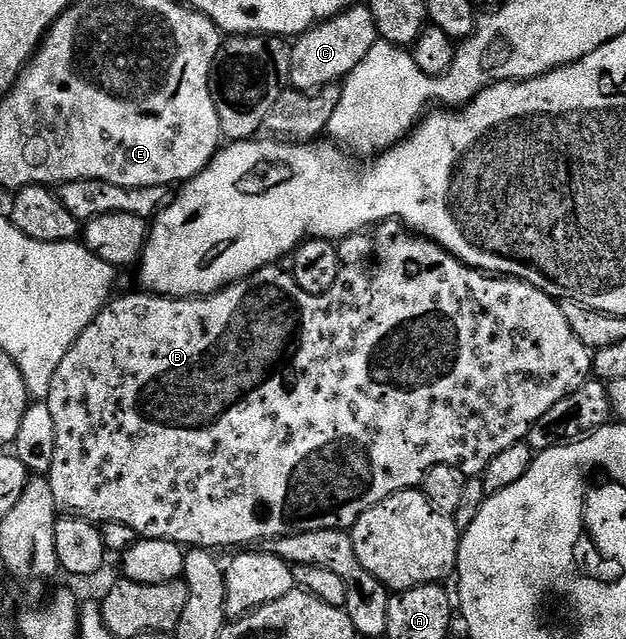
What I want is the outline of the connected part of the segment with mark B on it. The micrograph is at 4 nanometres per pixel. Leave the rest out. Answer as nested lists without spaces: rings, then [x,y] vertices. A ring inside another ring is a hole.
[[[383,221],[383,222],[382,222],[382,224],[380,224],[380,225],[375,225],[375,226],[373,226],[373,227],[371,227],[371,228],[369,228],[369,229],[367,229],[367,230],[365,230],[365,231],[363,231],[363,232],[361,232],[361,233],[353,233],[353,234],[352,234],[352,236],[350,236],[350,237],[343,237],[343,238],[341,238],[341,241],[340,241],[340,248],[341,248],[341,250],[342,250],[342,270],[341,270],[341,271],[340,271],[340,275],[339,275],[339,276],[338,276],[338,282],[336,282],[336,283],[335,283],[335,284],[334,284],[334,285],[333,285],[333,286],[332,286],[332,288],[330,288],[330,289],[329,289],[329,291],[328,291],[328,292],[326,292],[326,293],[309,293],[309,292],[308,292],[308,291],[304,291],[304,287],[300,287],[300,283],[299,283],[299,282],[298,282],[298,280],[297,280],[297,279],[295,279],[295,278],[294,278],[294,274],[293,274],[293,272],[290,272],[290,271],[287,271],[287,270],[286,270],[286,273],[285,273],[285,271],[284,271],[284,270],[282,270],[282,269],[278,269],[278,268],[282,268],[282,267],[267,267],[267,268],[264,268],[264,269],[262,269],[262,270],[261,270],[261,271],[260,271],[260,272],[259,272],[259,273],[254,273],[254,274],[252,274],[252,275],[251,275],[251,277],[248,277],[248,278],[246,278],[246,280],[244,280],[244,281],[235,281],[235,282],[234,282],[234,284],[233,284],[233,285],[227,285],[227,286],[226,286],[226,288],[225,288],[225,289],[219,289],[219,290],[218,290],[218,292],[217,292],[217,293],[212,293],[212,294],[209,294],[209,295],[207,295],[207,296],[204,296],[204,297],[184,297],[184,298],[181,298],[181,297],[168,297],[168,296],[165,296],[165,295],[163,295],[163,294],[160,294],[160,293],[152,293],[152,292],[149,292],[149,291],[141,291],[141,292],[142,292],[142,293],[130,293],[130,294],[128,294],[128,295],[127,295],[127,297],[118,297],[118,296],[115,296],[115,297],[114,297],[114,298],[113,298],[113,300],[111,300],[111,301],[110,301],[110,302],[109,302],[109,303],[107,303],[107,304],[106,304],[106,305],[105,305],[105,306],[104,306],[104,307],[103,307],[103,309],[102,309],[102,310],[101,310],[101,311],[100,311],[100,312],[99,312],[99,313],[98,313],[98,316],[97,316],[97,317],[95,317],[95,318],[94,318],[94,321],[93,321],[93,322],[92,322],[92,324],[91,324],[91,325],[89,325],[89,326],[88,326],[88,328],[87,328],[87,329],[85,329],[85,331],[84,331],[84,332],[82,332],[82,333],[81,333],[81,334],[80,334],[80,335],[79,335],[79,337],[78,337],[78,338],[77,338],[77,339],[76,339],[76,343],[72,343],[72,347],[71,347],[71,348],[70,348],[70,350],[69,350],[69,351],[68,351],[68,355],[64,355],[64,359],[60,359],[60,367],[56,367],[56,375],[55,375],[55,376],[54,376],[54,378],[53,378],[53,379],[52,379],[52,383],[51,383],[51,384],[50,384],[50,396],[49,396],[49,398],[48,398],[48,404],[49,404],[49,406],[50,406],[50,410],[51,410],[51,411],[52,411],[52,413],[53,413],[53,415],[54,415],[54,418],[55,418],[55,419],[56,419],[56,455],[55,455],[55,456],[54,456],[54,458],[53,458],[53,459],[52,459],[52,463],[51,463],[51,464],[50,464],[50,467],[49,467],[49,470],[48,470],[48,476],[49,476],[49,478],[50,478],[50,482],[51,482],[51,483],[52,483],[52,495],[56,495],[56,503],[57,503],[57,504],[58,504],[58,507],[59,507],[59,510],[62,510],[62,511],[73,511],[73,512],[74,512],[74,513],[75,513],[75,514],[77,514],[77,516],[80,516],[80,517],[88,517],[88,518],[90,518],[90,520],[91,520],[91,521],[93,521],[93,522],[95,522],[95,523],[105,523],[105,522],[108,522],[108,521],[116,521],[116,522],[120,522],[120,523],[124,523],[124,524],[125,524],[125,525],[127,525],[127,526],[128,526],[128,527],[132,527],[132,528],[133,528],[133,529],[134,529],[134,530],[135,530],[135,532],[136,532],[136,533],[137,533],[137,534],[140,534],[140,535],[141,535],[141,536],[142,536],[142,537],[166,537],[166,538],[168,538],[168,540],[169,540],[169,541],[176,541],[176,542],[178,542],[178,544],[179,544],[179,545],[181,545],[181,546],[183,546],[183,547],[215,547],[215,546],[214,546],[214,545],[242,545],[242,546],[238,546],[238,547],[250,547],[250,546],[253,546],[253,545],[250,545],[250,544],[252,544],[252,543],[253,543],[253,541],[266,541],[266,540],[267,540],[267,541],[266,541],[266,542],[269,542],[269,541],[270,541],[270,540],[271,540],[271,539],[273,539],[273,538],[276,538],[276,537],[284,537],[284,536],[286,536],[286,534],[287,534],[287,533],[307,533],[307,532],[308,532],[308,531],[320,531],[320,530],[321,530],[321,529],[345,529],[345,530],[349,530],[349,529],[350,529],[350,528],[351,528],[351,527],[352,527],[352,526],[353,526],[353,525],[355,525],[355,524],[356,524],[356,522],[358,522],[358,520],[359,520],[359,519],[360,519],[360,515],[364,515],[364,511],[368,511],[368,510],[369,510],[369,509],[371,509],[371,508],[372,508],[372,507],[376,507],[376,506],[377,506],[377,505],[378,505],[378,504],[380,504],[380,502],[381,502],[381,501],[383,501],[383,500],[384,500],[384,499],[388,499],[388,498],[389,498],[389,497],[390,497],[390,496],[391,496],[391,495],[393,495],[393,494],[394,494],[394,493],[399,493],[399,492],[400,492],[400,491],[404,491],[404,490],[405,490],[405,489],[417,489],[417,488],[419,488],[419,486],[421,486],[421,485],[422,485],[422,484],[423,484],[423,482],[425,482],[425,480],[426,480],[426,476],[427,476],[427,475],[428,475],[428,471],[432,471],[432,467],[436,467],[436,466],[437,466],[437,465],[461,465],[461,466],[462,466],[462,468],[463,468],[463,469],[465,469],[465,470],[467,470],[467,471],[469,471],[469,472],[470,472],[470,473],[471,473],[471,474],[474,474],[474,475],[478,475],[478,474],[481,474],[481,473],[482,473],[482,472],[483,472],[483,470],[485,470],[485,468],[486,468],[486,465],[487,465],[487,464],[488,464],[488,463],[492,463],[492,459],[496,459],[496,455],[500,455],[500,451],[504,451],[504,450],[505,450],[505,449],[507,449],[507,447],[512,447],[512,446],[513,446],[513,445],[515,445],[515,444],[516,444],[516,443],[520,443],[520,442],[521,442],[521,441],[524,441],[524,440],[527,440],[527,438],[529,438],[529,435],[530,435],[530,432],[531,432],[531,431],[532,431],[532,427],[533,427],[533,426],[534,426],[534,425],[535,425],[535,424],[536,424],[536,423],[540,423],[540,419],[544,419],[544,415],[548,415],[548,411],[549,411],[549,410],[550,410],[550,408],[552,408],[552,407],[556,407],[556,403],[560,403],[560,399],[564,399],[564,395],[572,395],[572,391],[576,391],[576,390],[577,390],[577,389],[578,389],[578,388],[579,388],[579,387],[581,387],[581,386],[582,386],[582,384],[583,384],[583,383],[584,383],[584,382],[585,382],[585,381],[589,381],[589,380],[591,380],[591,377],[592,377],[592,374],[593,374],[593,371],[594,371],[594,353],[593,353],[593,352],[592,352],[592,350],[590,350],[590,349],[589,349],[589,347],[587,347],[587,346],[586,346],[586,344],[585,344],[585,343],[583,343],[583,342],[582,342],[582,340],[581,340],[581,339],[580,339],[580,335],[576,335],[576,331],[574,331],[574,330],[573,330],[573,329],[572,329],[572,323],[568,323],[568,319],[567,319],[567,318],[566,318],[566,309],[565,309],[565,308],[563,308],[563,306],[561,306],[561,307],[560,307],[560,306],[558,306],[558,305],[557,305],[557,303],[556,303],[556,302],[554,302],[554,301],[553,301],[553,299],[552,299],[552,298],[550,298],[550,297],[549,297],[549,295],[548,295],[548,294],[546,294],[546,293],[545,293],[545,291],[544,291],[544,290],[542,290],[542,289],[537,289],[537,287],[536,287],[536,286],[534,286],[534,285],[533,285],[533,283],[532,283],[532,282],[530,282],[530,281],[533,281],[533,280],[530,280],[530,279],[519,279],[519,278],[518,278],[518,277],[517,277],[517,276],[514,276],[514,275],[491,275],[491,274],[489,274],[489,273],[487,273],[487,272],[485,272],[485,271],[483,271],[483,270],[481,270],[481,269],[475,269],[475,268],[474,268],[474,266],[472,266],[472,265],[467,265],[467,264],[466,264],[466,262],[464,262],[464,261],[461,261],[461,259],[459,259],[459,257],[454,257],[454,256],[453,256],[453,254],[451,254],[451,253],[450,253],[450,252],[449,252],[449,250],[447,250],[447,249],[445,249],[445,248],[443,248],[443,247],[442,247],[442,245],[440,245],[440,244],[439,244],[439,243],[438,243],[438,242],[437,242],[437,241],[435,241],[435,240],[433,240],[433,239],[431,239],[431,238],[429,238],[429,237],[424,237],[424,236],[421,236],[421,235],[415,235],[415,234],[414,234],[414,233],[413,233],[413,232],[410,232],[410,231],[408,231],[408,229],[407,229],[407,226],[406,226],[406,225],[404,225],[404,224],[402,224],[402,223],[399,223],[399,222],[397,222],[397,221]]]

